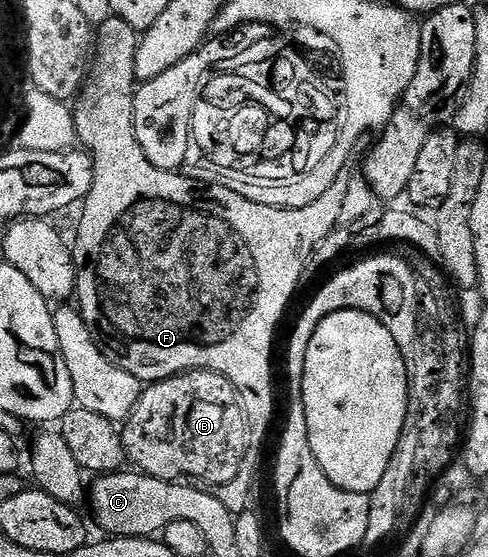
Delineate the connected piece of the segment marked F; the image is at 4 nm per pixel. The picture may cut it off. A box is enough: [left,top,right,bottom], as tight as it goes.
[71,16,354,435]

